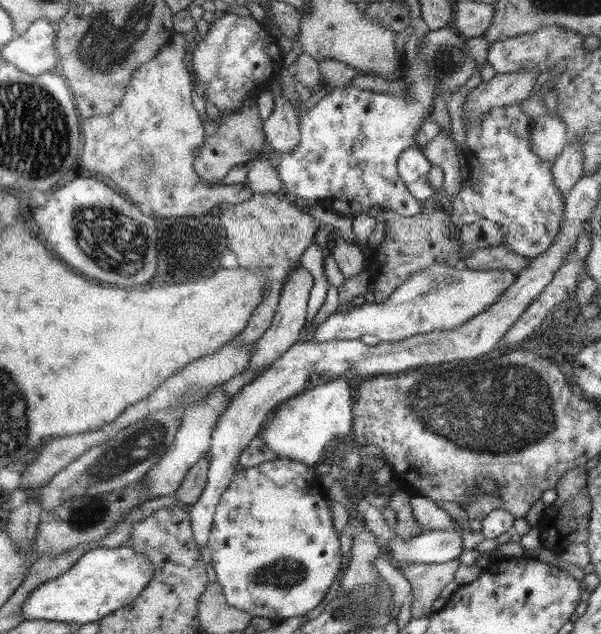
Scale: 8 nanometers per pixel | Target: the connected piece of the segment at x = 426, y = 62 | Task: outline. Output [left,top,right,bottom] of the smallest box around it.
[274,25,477,219]

